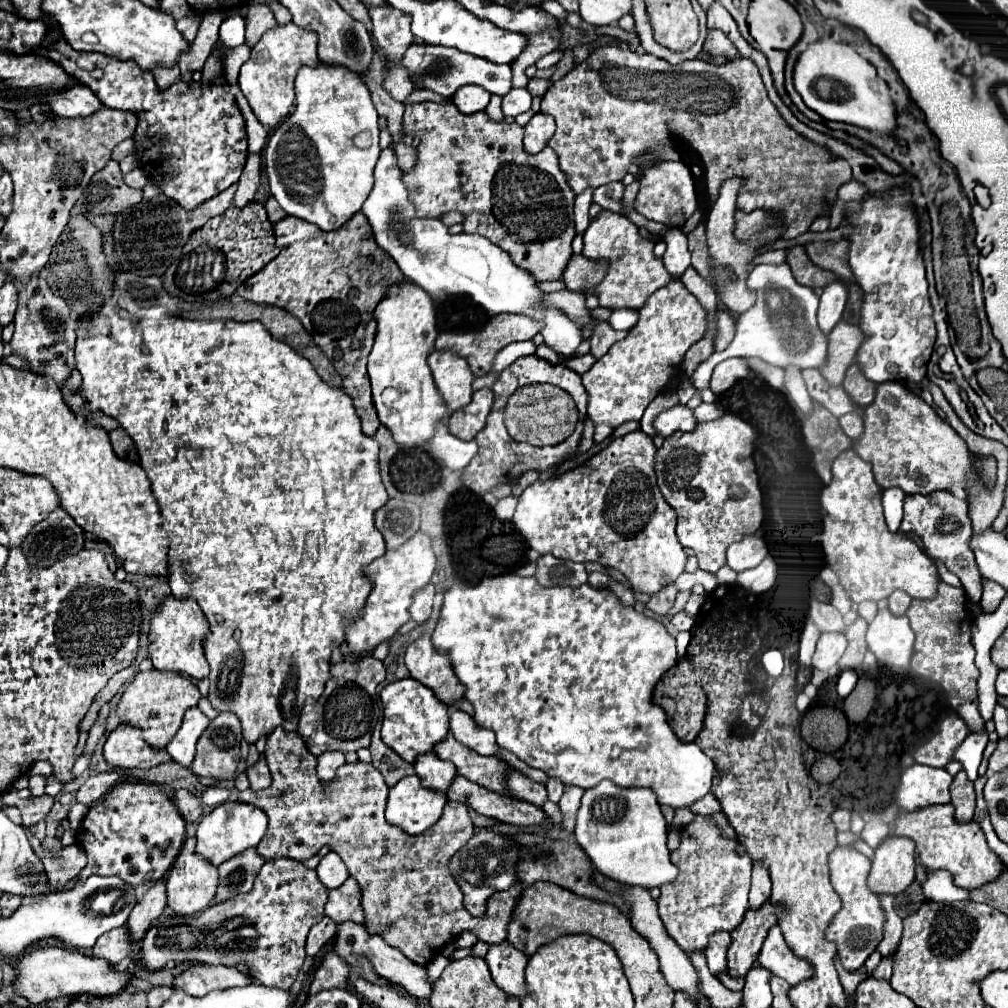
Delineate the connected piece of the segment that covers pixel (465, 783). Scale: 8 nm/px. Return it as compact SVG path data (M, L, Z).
M457 774L453 778L453 782L447 790L447 798L473 808L481 816L493 818L497 822L513 824L513 826L531 826L531 824L549 822L539 806L487 790L479 784L473 784L471 780L467 780L461 774Z

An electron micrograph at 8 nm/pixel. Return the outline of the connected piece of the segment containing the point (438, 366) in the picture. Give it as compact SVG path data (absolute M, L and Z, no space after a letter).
M433 350L429 356L429 366L447 406L451 410L467 406L473 394L471 382L475 378L467 360L451 350Z

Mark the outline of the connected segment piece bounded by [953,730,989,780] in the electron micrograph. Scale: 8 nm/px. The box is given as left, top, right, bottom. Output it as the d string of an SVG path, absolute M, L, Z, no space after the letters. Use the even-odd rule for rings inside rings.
M987 730L983 732L971 732L963 742L961 746L957 746L957 750L953 752L953 760L961 762L963 770L967 772L969 780L977 780L977 768L981 764L981 758L983 758L983 750L989 742L989 734Z

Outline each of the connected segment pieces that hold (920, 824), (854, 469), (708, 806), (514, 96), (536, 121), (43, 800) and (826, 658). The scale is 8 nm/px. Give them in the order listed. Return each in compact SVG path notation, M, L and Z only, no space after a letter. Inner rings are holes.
M951 804L929 806L923 810L915 810L915 812L899 812L893 834L915 840L919 862L927 868L927 872L947 870L953 874L955 886L959 886L959 888L975 890L983 884L997 880L1001 876L1001 872L1005 872L1003 862L989 848L981 826L975 820L957 822L953 816Z
M851 446L833 462L833 478L821 492L821 546L827 566L837 572L847 596L859 604L865 600L879 602L889 598L893 590L903 590L911 598L929 600L937 594L939 572L929 556L907 536L889 532L883 508L881 486L875 482L871 464L861 460Z
M707 794L707 798L701 798L699 802L695 802L691 806L691 812L695 812L695 814L715 814L715 812L721 812L721 804L713 794Z
M515 88L503 98L503 114L505 116L517 116L521 112L531 110L531 94L525 88Z
M535 114L525 126L525 150L529 154L541 152L555 134L555 120L547 114Z
M47 794L21 800L19 810L21 810L21 816L23 816L23 826L33 826L33 824L41 822L49 814L51 806L53 806L53 798L47 796Z
M825 632L817 640L817 650L813 656L813 668L831 670L841 660L847 648L847 638L843 632Z

